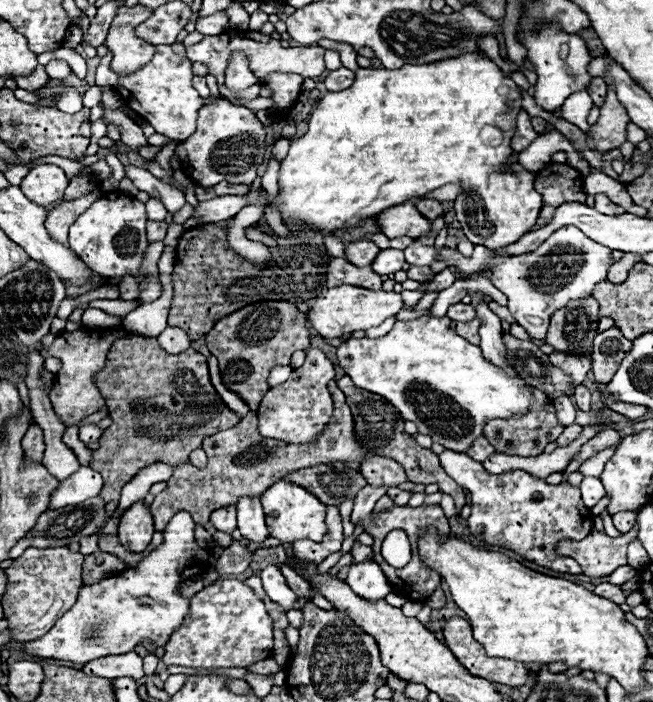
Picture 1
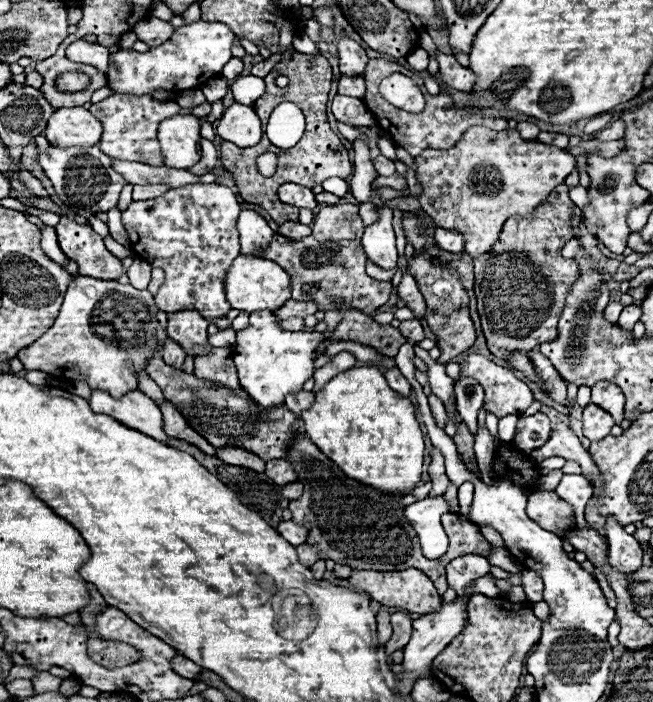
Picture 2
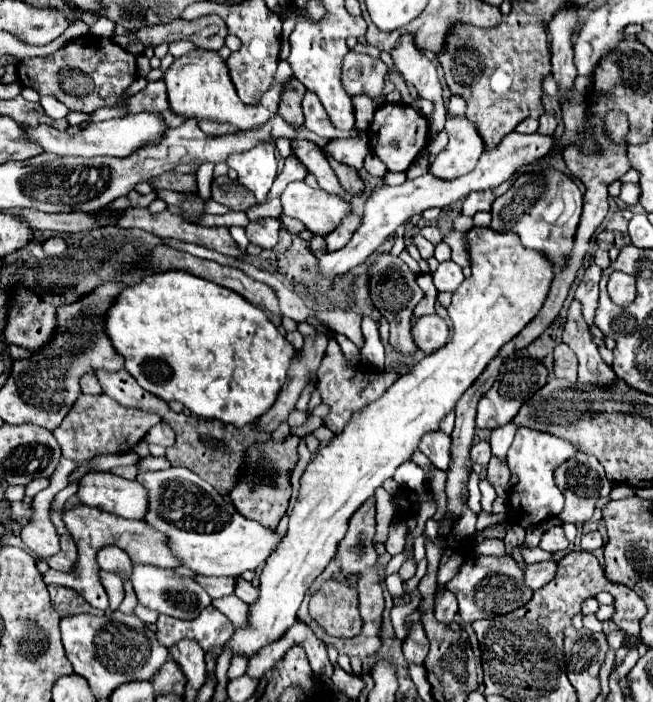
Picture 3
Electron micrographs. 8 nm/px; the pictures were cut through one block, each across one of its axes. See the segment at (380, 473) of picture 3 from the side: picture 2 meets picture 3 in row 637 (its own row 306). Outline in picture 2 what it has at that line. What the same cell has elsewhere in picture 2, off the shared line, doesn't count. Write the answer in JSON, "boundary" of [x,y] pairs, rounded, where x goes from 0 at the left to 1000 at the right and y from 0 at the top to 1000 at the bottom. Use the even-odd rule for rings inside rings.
{"boundary":[[[364,365],[358,376],[352,379],[343,402],[346,427],[355,439],[371,444],[392,444],[392,442],[426,442],[441,430],[444,422],[444,393],[438,385],[432,385],[423,373],[407,368],[389,368],[389,365]]]}

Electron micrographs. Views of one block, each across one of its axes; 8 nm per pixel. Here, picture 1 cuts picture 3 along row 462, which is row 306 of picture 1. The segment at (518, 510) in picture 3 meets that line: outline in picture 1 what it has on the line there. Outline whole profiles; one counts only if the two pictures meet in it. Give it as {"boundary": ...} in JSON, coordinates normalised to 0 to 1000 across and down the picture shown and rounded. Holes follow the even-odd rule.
{"boundary":[[[864,322],[851,328],[821,359],[778,368],[757,365],[747,353],[729,350],[726,362],[714,368],[695,353],[680,353],[674,359],[674,368],[683,370],[686,379],[701,382],[708,390],[723,390],[744,379],[750,385],[757,407],[778,422],[778,442],[784,444],[787,456],[809,473],[815,484],[833,484],[848,442],[867,436],[873,427],[907,419],[910,405],[928,399],[934,376],[949,370],[953,359],[940,359],[928,350],[913,348],[879,322]]]}

